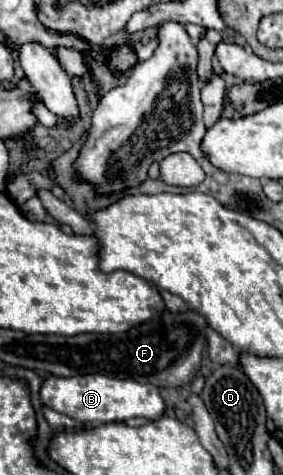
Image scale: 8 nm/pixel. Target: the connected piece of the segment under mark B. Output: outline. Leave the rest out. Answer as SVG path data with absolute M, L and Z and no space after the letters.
M86 374L86 376L72 376L72 378L58 378L50 376L42 390L40 398L44 406L66 414L80 422L124 422L128 418L146 418L146 420L158 420L164 416L164 400L160 396L158 386L140 384L134 380L118 380L108 378L102 374Z

